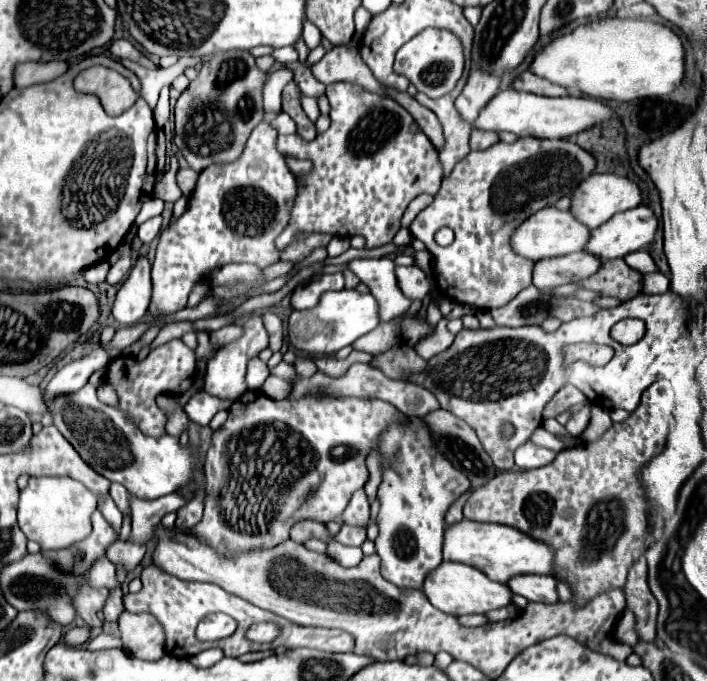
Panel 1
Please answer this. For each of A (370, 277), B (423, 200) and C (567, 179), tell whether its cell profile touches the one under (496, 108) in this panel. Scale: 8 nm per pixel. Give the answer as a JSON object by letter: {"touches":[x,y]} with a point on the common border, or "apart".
{"A":"apart","B":"apart","C":{"touches":[542,138]}}

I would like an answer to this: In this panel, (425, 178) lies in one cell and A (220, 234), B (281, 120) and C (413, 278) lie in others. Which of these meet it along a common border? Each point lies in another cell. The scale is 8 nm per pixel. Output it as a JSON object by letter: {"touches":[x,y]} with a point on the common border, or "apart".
{"A":{"touches":[289,220]},"B":{"touches":[287,134]},"C":"apart"}

